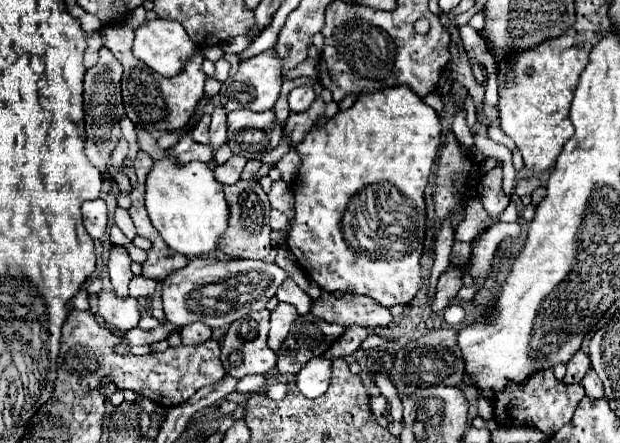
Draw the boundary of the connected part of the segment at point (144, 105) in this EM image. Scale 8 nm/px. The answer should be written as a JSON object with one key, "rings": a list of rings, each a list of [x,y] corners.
{"rings":[[[127,24],[107,25],[100,33],[102,33],[103,44],[110,51],[114,51],[118,61],[124,65],[124,79],[122,79],[122,91],[124,91],[122,95],[124,97],[122,99],[124,99],[128,119],[132,119],[132,123],[138,129],[154,133],[154,135],[182,129],[194,115],[196,103],[204,95],[204,79],[206,79],[206,75],[202,71],[204,55],[202,53],[194,55],[176,77],[166,79],[134,57],[132,53],[134,29],[130,29]]]}

